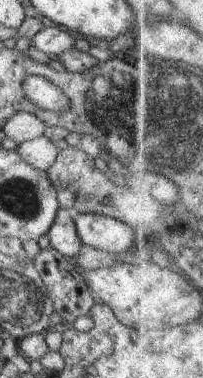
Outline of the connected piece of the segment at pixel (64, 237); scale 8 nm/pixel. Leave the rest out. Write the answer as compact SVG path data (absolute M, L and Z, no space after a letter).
M59 207L46 236L51 248L70 259L78 256L80 247L83 245L76 232L73 213L67 208Z

